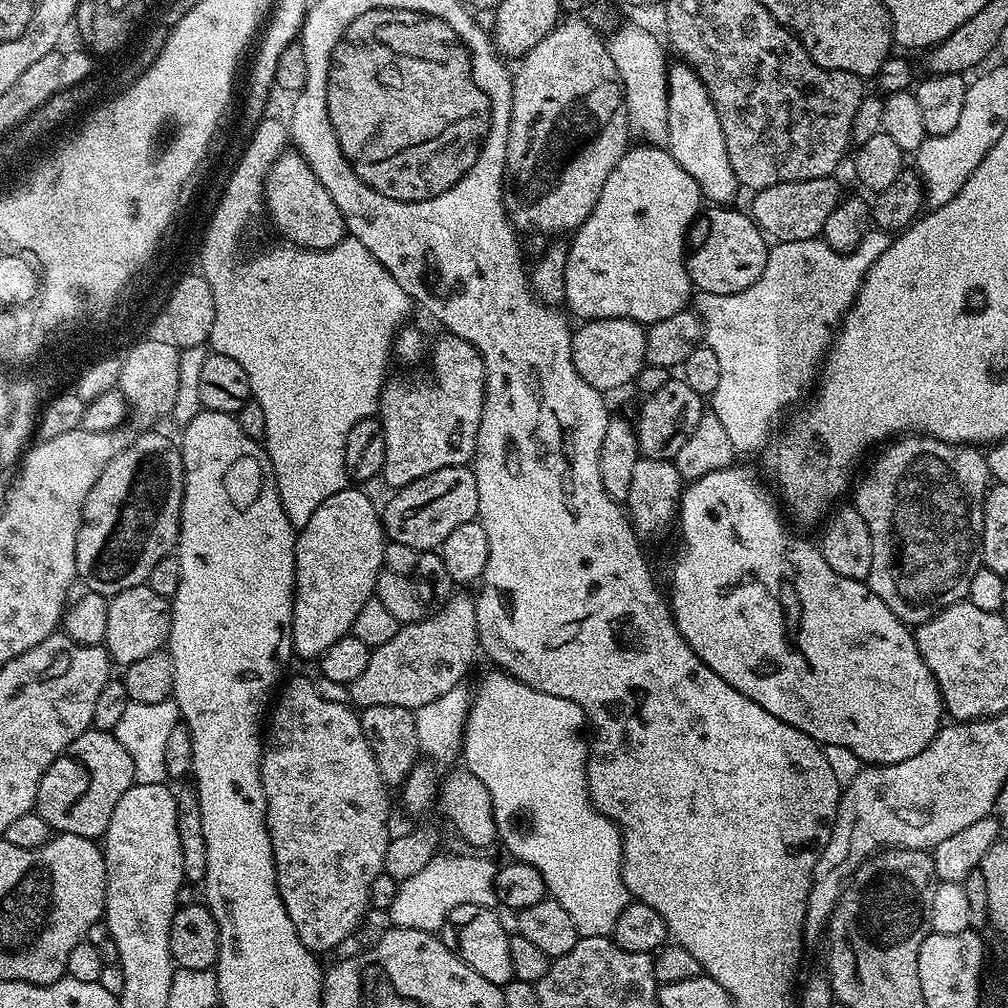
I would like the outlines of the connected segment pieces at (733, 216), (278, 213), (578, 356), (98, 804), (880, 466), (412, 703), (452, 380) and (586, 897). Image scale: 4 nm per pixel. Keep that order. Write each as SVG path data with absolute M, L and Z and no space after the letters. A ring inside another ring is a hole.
M712 206L709 209L702 216L702 220L708 223L704 228L704 237L700 245L686 256L688 276L697 293L715 296L738 294L738 290L746 290L746 286L754 286L754 282L762 278L769 241L747 211L739 212L736 206Z
M285 150L268 171L264 183L264 198L267 215L276 219L276 228L284 235L281 237L298 248L326 250L343 240L346 235L344 219L338 206L334 206L334 198L330 198L326 186L318 182L306 158L295 150Z
M606 318L581 323L572 333L572 361L574 370L582 374L594 390L611 394L615 388L624 388L635 381L646 363L648 334L645 325L626 318Z
M89 730L74 738L50 770L46 770L38 786L34 810L53 833L78 834L96 840L110 826L110 814L114 814L122 794L135 783L134 763L126 747L112 732Z
M905 434L879 452L880 457L869 466L868 473L859 477L860 485L859 480L855 485L854 507L862 514L862 522L870 530L870 546L874 546L866 583L903 624L919 626L944 608L961 603L974 574L982 567L980 535L984 496L990 487L988 458L979 447L947 444L923 434Z
M453 594L451 598L445 602L445 604L439 605L435 609L436 616L432 614L425 615L423 620L414 622L413 624L406 624L401 626L398 630L398 634L394 634L394 638L390 638L390 642L382 642L382 646L372 649L370 654L370 662L366 662L366 670L362 674L362 678L354 678L352 684L347 685L349 690L350 701L357 709L363 710L370 706L402 706L403 708L411 708L413 710L426 706L428 702L434 702L436 698L442 697L442 694L446 694L450 690L461 687L464 675L472 668L472 663L476 660L476 652L481 651L480 647L480 635L478 634L478 618L476 617L476 602L471 595L460 596L460 594Z
M440 334L436 341L431 341L430 351L426 356L426 363L432 373L429 376L424 376L421 380L411 380L410 377L404 376L401 380L389 379L385 383L384 389L380 392L380 411L378 419L384 437L386 438L386 458L384 459L384 470L382 480L389 484L389 489L405 488L410 482L414 482L418 478L422 478L426 474L434 474L443 468L458 468L467 465L476 454L476 439L478 438L478 426L482 422L482 410L484 409L484 358L474 346L470 346L470 342L466 342L457 336L449 336Z
M491 671L481 678L480 685L476 688L476 694L474 690L474 699L471 701L470 711L465 719L462 747L463 767L471 771L475 778L478 778L486 786L487 793L490 794L493 803L493 814L497 822L499 839L502 842L504 840L505 846L508 847L508 852L512 855L509 857L513 861L534 866L538 870L538 874L542 874L547 895L551 899L557 900L562 906L562 910L566 910L566 914L570 914L570 918L574 918L574 926L580 936L608 936L616 927L618 914L622 914L624 907L630 903L628 888L620 876L622 874L622 862L624 861L624 838L620 834L620 827L610 818L601 816L592 804L592 799L588 796L588 749L590 744L586 739L584 713L572 700L556 698L554 694L534 690L523 684L522 681L509 676L507 672ZM519 816L528 823L525 828L519 828L515 824L515 820Z

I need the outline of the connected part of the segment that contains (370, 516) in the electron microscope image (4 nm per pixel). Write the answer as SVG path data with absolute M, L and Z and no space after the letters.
M349 486L332 494L318 506L296 537L295 594L292 600L292 648L299 658L319 659L338 639L349 635L356 614L375 593L377 576L383 571L386 537L378 506L364 492Z

